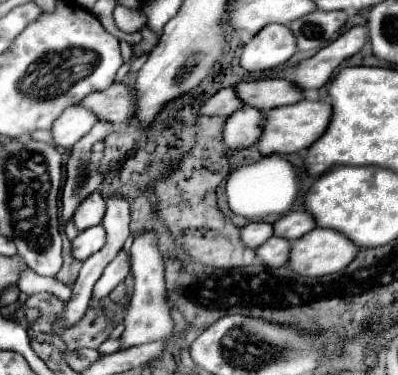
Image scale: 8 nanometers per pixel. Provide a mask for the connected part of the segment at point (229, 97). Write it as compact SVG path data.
M227 87L227 89L221 89L219 93L215 93L211 99L207 99L207 103L201 109L201 115L229 117L241 107L243 107L243 101L237 93L237 87Z

